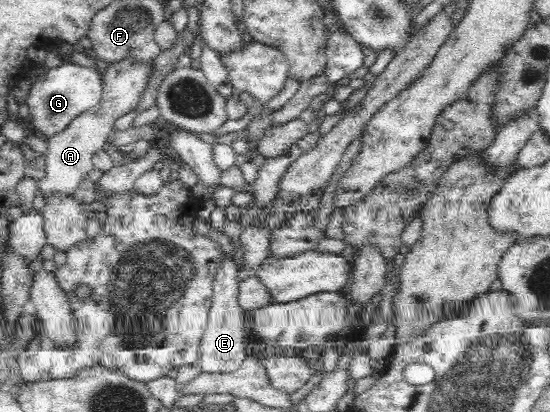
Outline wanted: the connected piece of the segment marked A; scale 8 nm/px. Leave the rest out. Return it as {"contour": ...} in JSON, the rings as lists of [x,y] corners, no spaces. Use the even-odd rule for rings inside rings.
{"contour":[[[124,57],[123,60],[104,65],[103,94],[100,102],[74,118],[66,130],[53,135],[52,138],[46,138],[48,152],[45,154],[45,165],[48,176],[42,182],[37,182],[42,195],[48,196],[52,192],[70,194],[76,190],[92,170],[93,154],[105,146],[106,138],[111,136],[116,120],[137,110],[154,67],[154,59],[136,61],[134,57]]]}

